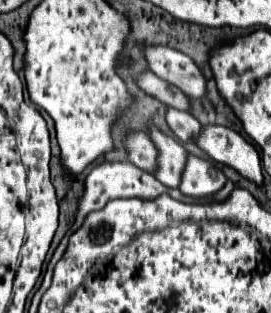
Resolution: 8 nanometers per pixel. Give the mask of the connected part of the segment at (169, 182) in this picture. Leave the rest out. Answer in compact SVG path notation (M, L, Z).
M150 124L150 138L156 144L160 156L158 156L158 170L156 178L166 184L168 188L180 186L180 174L184 172L184 164L188 160L188 152L182 144L178 144L174 138L162 134L156 126Z

